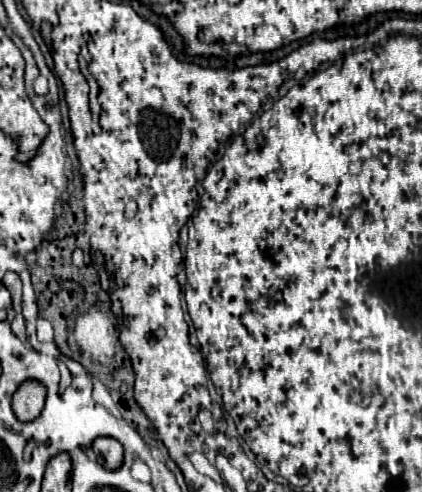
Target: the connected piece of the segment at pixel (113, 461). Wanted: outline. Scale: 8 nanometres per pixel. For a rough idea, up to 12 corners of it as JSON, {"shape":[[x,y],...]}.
{"shape":[[111,436],[93,442],[101,466],[113,470],[123,462],[123,446]]}

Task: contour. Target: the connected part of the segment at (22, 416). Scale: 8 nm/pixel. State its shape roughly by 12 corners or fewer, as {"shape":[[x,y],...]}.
{"shape":[[25,380],[13,394],[13,412],[21,422],[35,420],[47,388]]}

